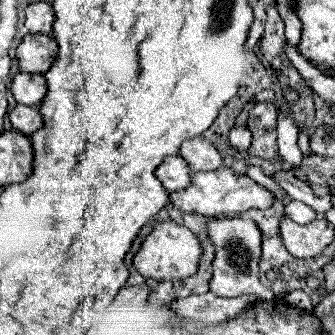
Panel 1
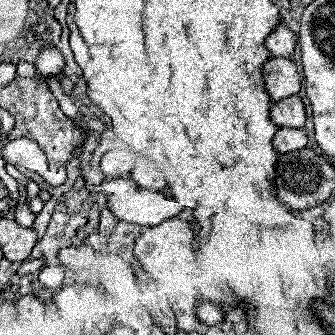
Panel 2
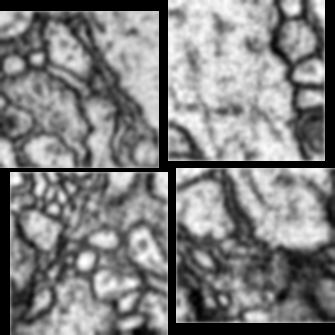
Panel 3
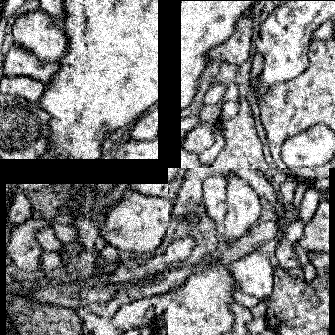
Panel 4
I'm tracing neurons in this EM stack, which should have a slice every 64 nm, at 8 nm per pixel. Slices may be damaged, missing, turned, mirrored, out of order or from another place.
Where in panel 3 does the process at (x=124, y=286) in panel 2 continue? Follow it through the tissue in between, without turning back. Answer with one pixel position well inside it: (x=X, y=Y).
(x=142, y=249)

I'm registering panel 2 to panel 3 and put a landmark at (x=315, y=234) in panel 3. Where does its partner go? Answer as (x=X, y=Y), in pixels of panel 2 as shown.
(x=294, y=277)

